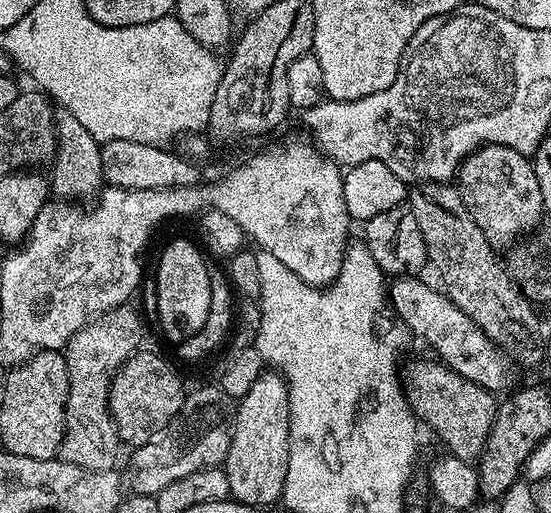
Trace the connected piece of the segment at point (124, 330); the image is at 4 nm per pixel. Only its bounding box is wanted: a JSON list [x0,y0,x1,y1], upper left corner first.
[58,304,140,470]

